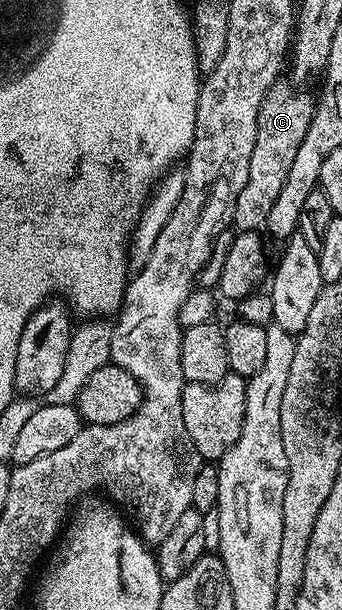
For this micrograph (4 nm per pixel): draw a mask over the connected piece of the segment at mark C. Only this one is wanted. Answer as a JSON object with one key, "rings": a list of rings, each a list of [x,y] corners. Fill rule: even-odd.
{"rings":[[[285,80],[276,82],[267,92],[259,108],[259,128],[255,148],[251,151],[251,168],[247,168],[247,184],[243,184],[243,192],[239,192],[235,200],[233,226],[238,231],[260,231],[264,227],[283,184],[287,184],[287,175],[295,155],[299,153],[299,144],[303,144],[303,136],[307,136],[314,105],[312,93],[309,95],[305,88],[298,88]]]}

